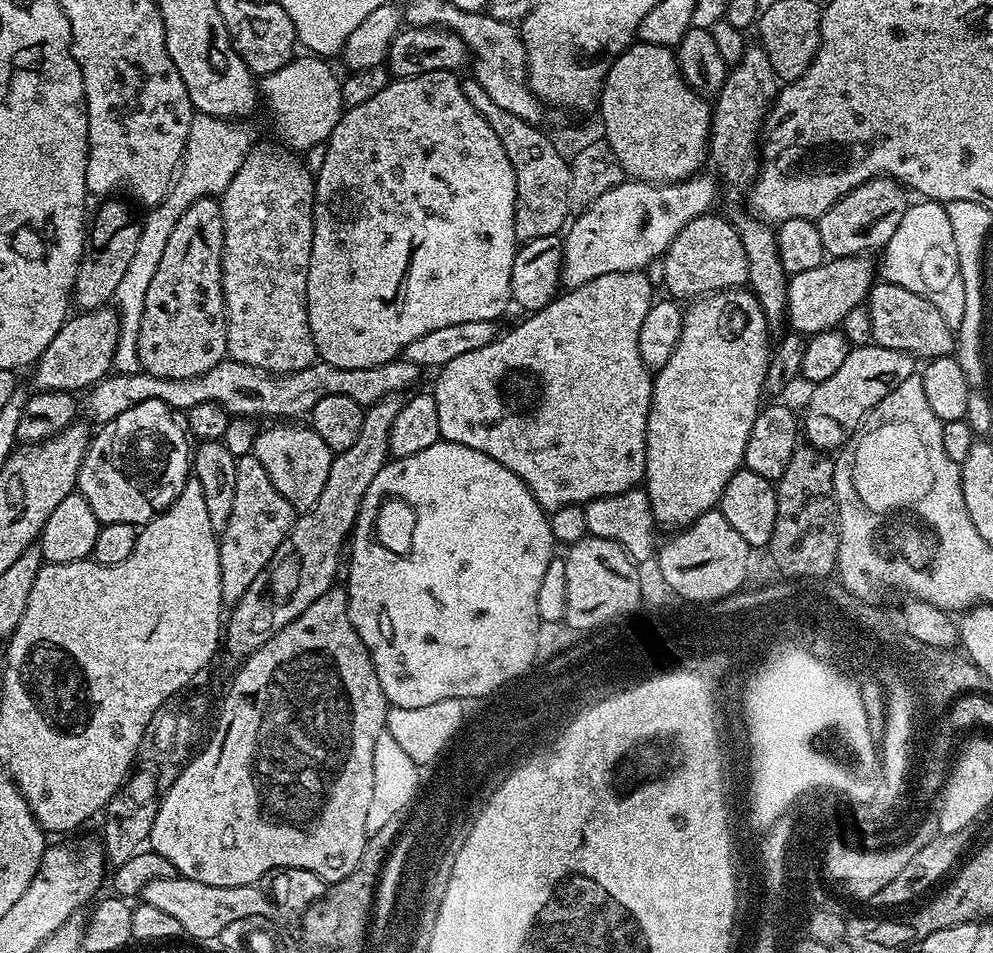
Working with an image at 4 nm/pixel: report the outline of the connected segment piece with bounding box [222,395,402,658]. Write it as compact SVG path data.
M394 395L379 400L377 404L367 405L362 430L358 430L358 442L354 442L350 450L342 450L333 455L330 478L326 478L326 486L318 502L295 517L287 538L290 548L292 544L292 553L287 556L287 551L277 552L275 563L267 569L266 581L268 592L272 595L272 616L264 616L268 608L255 591L242 594L240 601L227 613L222 644L226 652L228 648L230 655L243 658L258 650L275 632L282 630L282 626L294 622L294 618L298 618L298 614L302 614L310 602L333 587L335 580L332 579L340 564L340 551L343 548L345 551L346 541L356 527L356 515L360 512L362 498L370 482L374 482L374 474L378 474L378 470L382 470L382 466L390 459L390 426L394 426L394 418L398 418L401 403L401 397Z

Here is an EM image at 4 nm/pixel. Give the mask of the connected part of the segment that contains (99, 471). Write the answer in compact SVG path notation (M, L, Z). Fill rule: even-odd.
M161 400L138 402L130 406L130 410L118 414L118 418L99 425L98 431L89 439L76 486L80 496L90 502L90 510L94 510L101 524L126 522L143 526L171 506L174 498L178 498L182 486L190 479L190 444L188 448L185 425L181 421L179 424L176 416L177 413ZM112 432L130 432L130 440L134 440L134 444L106 444L104 436Z

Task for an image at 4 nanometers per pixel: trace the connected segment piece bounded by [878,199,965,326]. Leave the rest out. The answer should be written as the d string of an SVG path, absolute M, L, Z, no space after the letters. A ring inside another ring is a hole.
M921 199L919 202L909 203L906 214L902 214L902 222L898 222L898 230L890 237L890 242L884 245L880 264L878 260L878 272L882 275L883 283L902 286L930 302L953 325L962 322L962 314L965 313L965 299L960 282L954 278L954 264L958 261L957 249L954 247L954 239L950 223L947 218L945 205L934 200Z

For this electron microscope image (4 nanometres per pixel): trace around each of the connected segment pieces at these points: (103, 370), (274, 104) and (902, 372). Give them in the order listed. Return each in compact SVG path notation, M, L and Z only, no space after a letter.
M105 306L84 310L76 315L64 321L58 334L54 334L50 341L50 346L46 346L46 350L34 365L35 387L39 391L76 394L79 393L79 388L87 390L113 371L112 359L118 346L120 329L119 312L115 307Z
M300 54L258 84L263 103L264 100L268 103L281 134L288 139L287 147L300 154L307 148L319 149L327 142L346 108L342 102L341 77L328 64L331 63L327 59L315 54Z
M875 342L867 344L865 347L849 349L845 361L842 362L841 369L810 390L812 392L806 404L806 412L804 416L802 414L802 430L803 433L804 430L806 432L807 443L811 447L819 448L820 451L829 454L838 450L835 448L845 447L869 411L878 405L890 391L900 386L906 378L916 372L914 364L916 364L915 357L909 355L908 352L890 350Z

